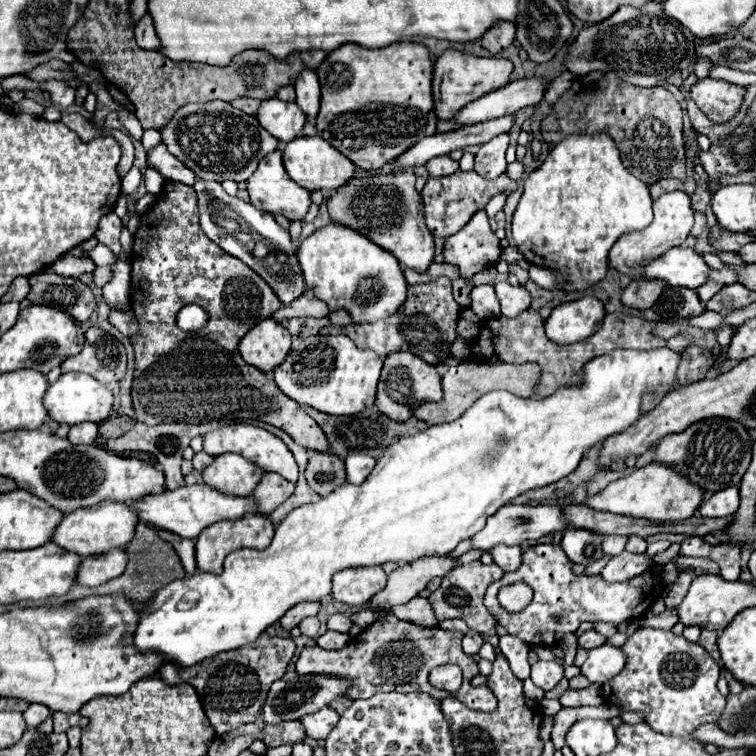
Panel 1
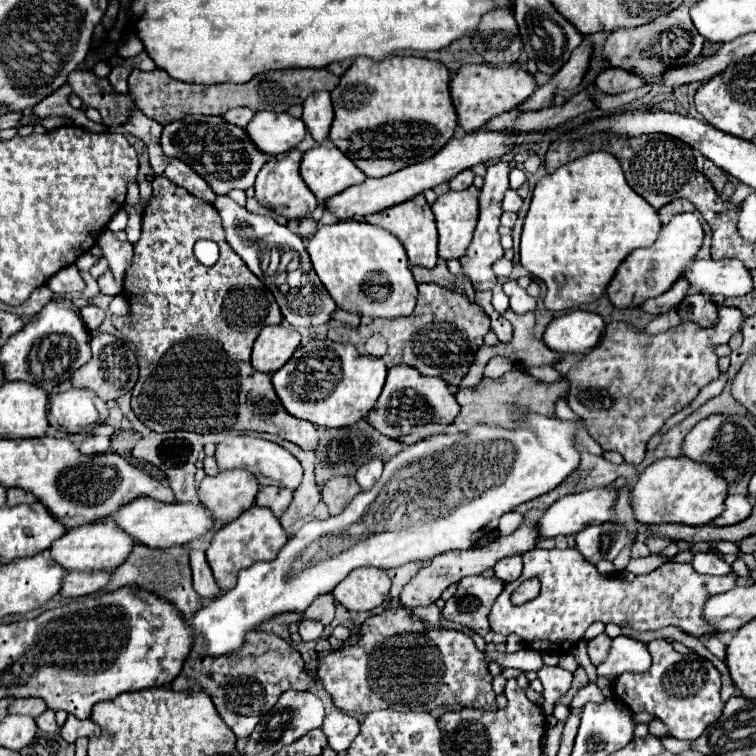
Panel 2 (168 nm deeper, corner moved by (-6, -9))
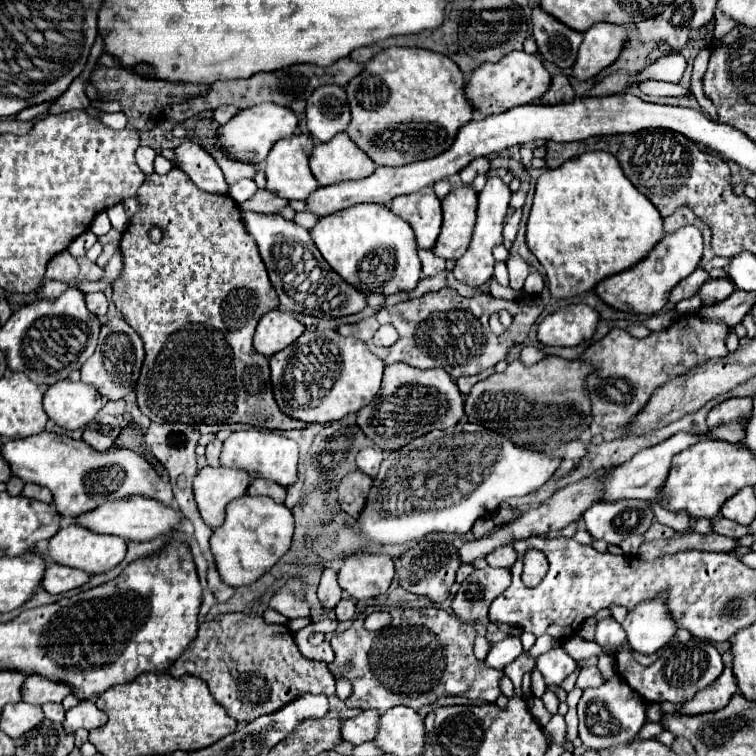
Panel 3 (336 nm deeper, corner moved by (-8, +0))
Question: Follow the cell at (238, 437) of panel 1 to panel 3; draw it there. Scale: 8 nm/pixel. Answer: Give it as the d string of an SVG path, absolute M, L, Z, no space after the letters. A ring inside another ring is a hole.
M250 429L250 431L234 431L230 433L230 437L224 441L224 449L220 455L220 465L224 467L236 467L236 469L246 469L252 477L264 477L264 479L272 479L282 487L290 487L296 483L296 473L298 473L298 457L300 457L300 449L298 443L270 433L270 431L258 431L258 429Z

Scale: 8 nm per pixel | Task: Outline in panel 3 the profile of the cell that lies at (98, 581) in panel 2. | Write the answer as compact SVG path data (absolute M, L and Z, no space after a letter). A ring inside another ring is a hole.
M52 563L52 567L48 567L44 573L42 587L48 593L56 595L56 593L64 593L70 589L82 587L84 583L88 583L88 579L90 579L90 573L86 573L86 571L78 571L78 569L66 567L66 565Z

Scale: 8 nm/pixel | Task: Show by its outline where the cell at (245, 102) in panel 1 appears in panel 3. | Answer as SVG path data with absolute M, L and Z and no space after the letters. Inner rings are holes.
M220 105L216 111L214 111L214 121L218 123L218 125L224 125L224 123L228 123L236 113L238 113L240 109L238 107L228 107L228 105Z

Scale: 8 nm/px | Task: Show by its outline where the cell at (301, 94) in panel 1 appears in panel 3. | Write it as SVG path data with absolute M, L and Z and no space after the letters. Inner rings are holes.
M322 85L318 87L306 107L306 119L310 135L318 141L330 141L336 133L342 133L350 121L350 109L344 87Z

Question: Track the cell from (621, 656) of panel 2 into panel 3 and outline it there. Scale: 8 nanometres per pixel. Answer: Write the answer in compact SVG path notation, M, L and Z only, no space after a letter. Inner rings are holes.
M658 597L648 603L640 603L636 609L632 609L626 615L622 629L626 631L626 641L634 651L642 655L654 655L668 641L672 641L678 627L672 621L662 597Z

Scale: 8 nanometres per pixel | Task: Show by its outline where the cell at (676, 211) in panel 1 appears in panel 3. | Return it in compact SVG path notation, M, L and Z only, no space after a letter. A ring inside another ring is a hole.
M684 225L674 233L666 233L656 243L656 247L630 269L600 281L596 285L596 293L602 301L612 305L614 309L638 315L654 315L668 303L672 287L698 267L700 257L702 257L702 233L696 225Z

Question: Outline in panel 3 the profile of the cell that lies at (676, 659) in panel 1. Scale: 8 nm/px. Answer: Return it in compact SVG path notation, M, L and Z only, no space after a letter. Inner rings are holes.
M692 641L678 643L676 649L672 651L662 651L660 657L648 667L636 663L634 657L628 653L628 649L620 649L616 655L616 669L618 675L632 687L632 691L636 691L648 703L670 701L680 705L690 701L698 691L704 691L708 685L712 685L722 675L724 665L714 645L710 645L708 641L700 641L700 645Z

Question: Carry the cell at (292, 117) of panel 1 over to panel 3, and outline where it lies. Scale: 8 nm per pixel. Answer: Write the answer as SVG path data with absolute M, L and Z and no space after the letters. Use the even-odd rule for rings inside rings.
M262 103L256 107L242 109L234 119L230 119L226 125L222 125L220 127L220 143L230 157L260 165L266 159L272 145L280 139L294 135L296 129L298 129L298 117L290 107L282 107L276 103Z

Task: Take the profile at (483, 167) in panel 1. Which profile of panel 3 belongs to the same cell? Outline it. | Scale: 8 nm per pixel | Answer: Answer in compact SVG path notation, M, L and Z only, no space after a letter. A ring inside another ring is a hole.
M488 177L486 187L478 193L478 219L476 219L476 227L474 227L474 235L472 235L472 243L466 251L466 255L462 255L456 261L454 267L454 277L470 287L482 287L488 279L492 279L494 273L494 257L492 257L492 249L496 245L500 245L504 241L502 237L502 227L504 227L504 219L508 213L508 201L510 201L512 193L508 189L508 185L502 181L502 177Z

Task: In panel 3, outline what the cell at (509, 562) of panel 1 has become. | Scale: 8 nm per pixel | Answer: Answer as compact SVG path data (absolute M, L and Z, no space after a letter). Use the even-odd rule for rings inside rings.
M512 545L498 547L496 551L486 555L486 561L488 561L490 567L504 567L504 569L510 569L512 563L516 563L516 559L518 559L518 555L516 555Z

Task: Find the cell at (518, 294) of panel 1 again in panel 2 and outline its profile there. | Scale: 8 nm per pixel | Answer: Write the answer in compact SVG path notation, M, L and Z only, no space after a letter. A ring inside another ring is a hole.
M506 280L502 286L504 286L506 296L510 298L510 308L512 308L514 312L524 314L524 312L530 312L530 310L536 308L536 300L534 300L532 296L528 296L526 290L520 288L516 280Z

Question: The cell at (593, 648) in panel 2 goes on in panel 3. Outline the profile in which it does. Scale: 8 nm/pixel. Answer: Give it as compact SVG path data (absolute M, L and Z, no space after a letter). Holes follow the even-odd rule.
M604 619L604 621L598 621L598 627L596 627L596 639L594 639L598 645L606 647L606 645L612 645L612 647L620 647L624 641L626 641L626 633L622 629L622 625L616 621L616 619Z

